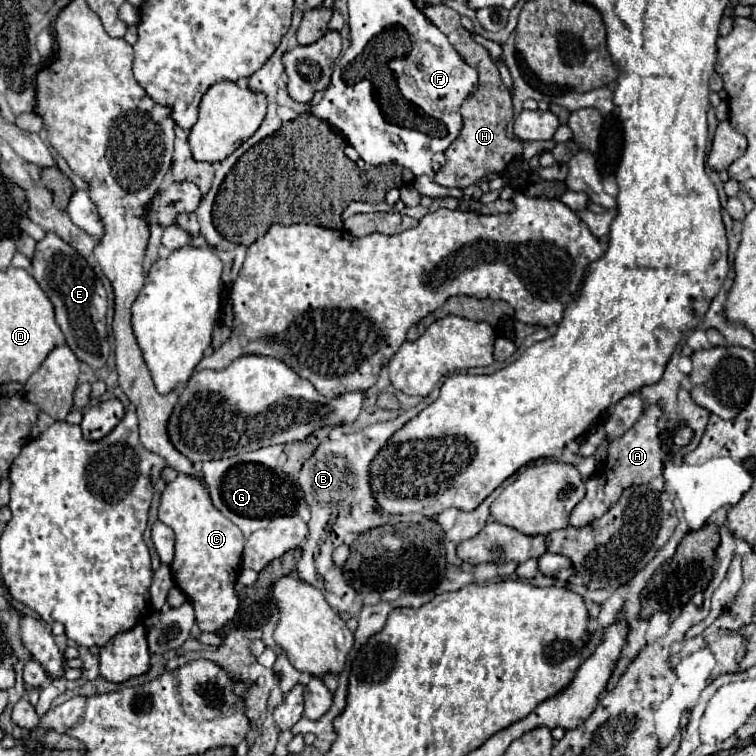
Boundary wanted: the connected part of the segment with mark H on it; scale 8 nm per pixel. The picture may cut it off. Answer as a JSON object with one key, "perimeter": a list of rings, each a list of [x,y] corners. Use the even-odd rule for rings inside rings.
{"perimeter":[[[436,4],[436,6],[428,6],[424,10],[424,14],[430,22],[434,22],[450,38],[450,42],[456,46],[456,50],[460,50],[460,54],[464,54],[464,58],[468,58],[468,62],[472,62],[472,66],[476,66],[476,70],[480,70],[480,86],[478,86],[476,94],[472,94],[472,98],[468,98],[468,102],[464,102],[464,106],[460,110],[462,118],[464,118],[464,128],[462,128],[460,136],[456,138],[456,142],[452,142],[452,146],[444,152],[446,164],[434,176],[434,182],[440,186],[464,190],[464,188],[472,186],[476,180],[484,178],[486,174],[504,172],[506,164],[514,156],[522,154],[522,142],[506,136],[506,126],[512,120],[512,96],[510,96],[508,88],[502,84],[498,68],[496,68],[494,60],[490,58],[488,50],[472,40],[470,32],[462,26],[460,14],[456,10],[448,8],[444,4]]]}

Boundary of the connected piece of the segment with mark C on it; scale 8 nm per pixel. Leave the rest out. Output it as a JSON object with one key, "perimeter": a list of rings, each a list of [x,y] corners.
{"perimeter":[[[178,474],[166,484],[160,496],[158,520],[170,526],[176,534],[176,554],[174,562],[170,564],[176,586],[192,602],[200,630],[218,632],[234,618],[238,610],[234,582],[242,568],[242,550],[246,542],[244,534],[236,524],[232,524],[214,508],[204,484],[184,474]]]}

